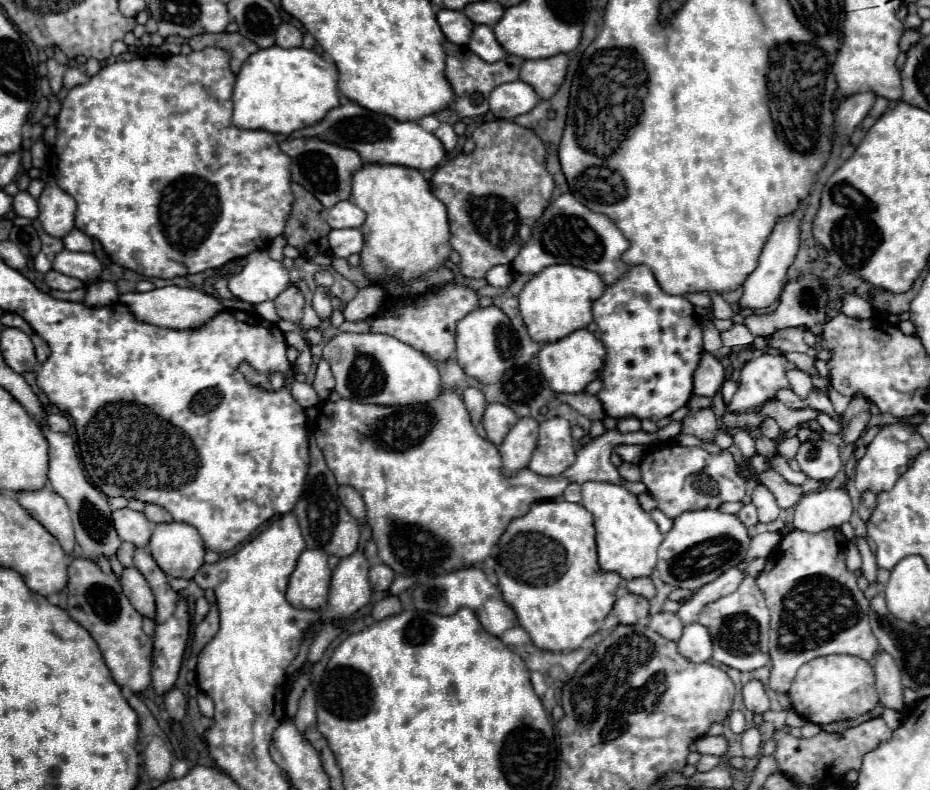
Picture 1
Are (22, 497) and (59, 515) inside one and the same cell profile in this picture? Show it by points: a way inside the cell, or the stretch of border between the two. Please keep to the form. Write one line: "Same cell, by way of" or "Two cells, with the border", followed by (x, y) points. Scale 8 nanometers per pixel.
Same cell, by way of (51, 518)

